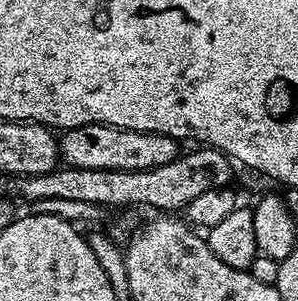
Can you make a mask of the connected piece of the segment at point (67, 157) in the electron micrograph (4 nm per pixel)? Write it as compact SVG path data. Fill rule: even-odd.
M79 125L59 134L60 160L74 168L105 169L106 171L142 172L162 167L178 156L177 138L166 133L143 133L119 129L113 125Z

